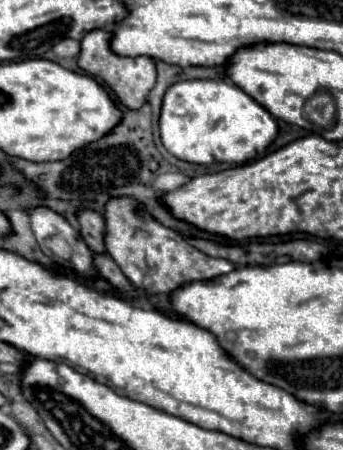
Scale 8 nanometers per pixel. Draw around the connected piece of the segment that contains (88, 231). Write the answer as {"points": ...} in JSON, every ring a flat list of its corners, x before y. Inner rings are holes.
{"points":[[83,211,83,213,77,215,77,221,81,225,79,227,81,237,89,245,89,249,95,251,95,253,107,253,107,247,105,247,105,233,107,233,105,219,95,211]]}

